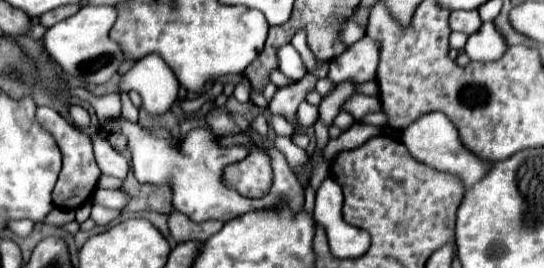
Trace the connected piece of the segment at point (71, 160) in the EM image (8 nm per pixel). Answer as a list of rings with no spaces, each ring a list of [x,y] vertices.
[[[38,107],[36,109],[36,121],[56,139],[56,145],[60,147],[60,153],[62,153],[62,171],[60,171],[58,183],[56,183],[54,193],[52,193],[54,205],[58,209],[78,209],[78,207],[82,207],[86,201],[90,201],[92,193],[96,191],[98,179],[102,175],[96,159],[94,159],[94,153],[92,153],[90,137],[80,127],[68,123],[60,113],[56,113],[50,107]]]

